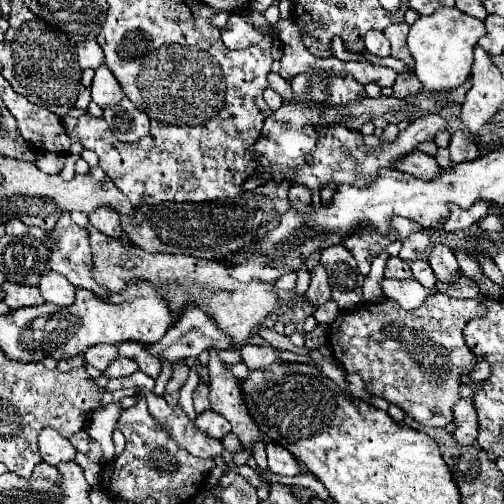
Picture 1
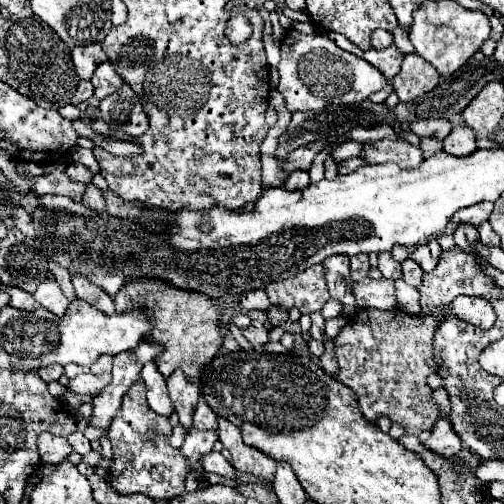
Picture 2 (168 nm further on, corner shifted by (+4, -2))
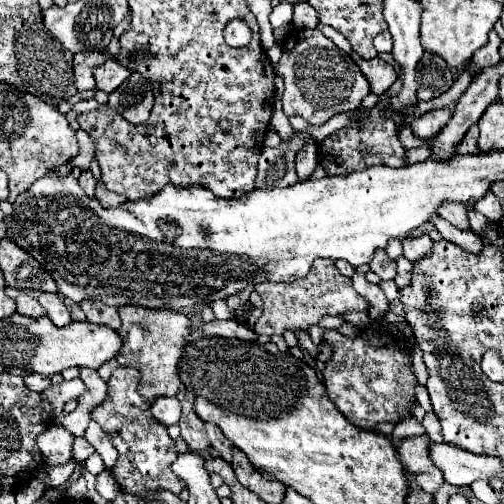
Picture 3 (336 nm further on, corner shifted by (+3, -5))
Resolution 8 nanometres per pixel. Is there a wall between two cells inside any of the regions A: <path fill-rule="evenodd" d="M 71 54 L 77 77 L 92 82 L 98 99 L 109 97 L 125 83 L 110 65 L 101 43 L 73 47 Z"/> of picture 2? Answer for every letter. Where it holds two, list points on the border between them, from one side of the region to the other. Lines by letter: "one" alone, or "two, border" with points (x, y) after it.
A: two, border (108, 62), (102, 62), (91, 74), (90, 79)

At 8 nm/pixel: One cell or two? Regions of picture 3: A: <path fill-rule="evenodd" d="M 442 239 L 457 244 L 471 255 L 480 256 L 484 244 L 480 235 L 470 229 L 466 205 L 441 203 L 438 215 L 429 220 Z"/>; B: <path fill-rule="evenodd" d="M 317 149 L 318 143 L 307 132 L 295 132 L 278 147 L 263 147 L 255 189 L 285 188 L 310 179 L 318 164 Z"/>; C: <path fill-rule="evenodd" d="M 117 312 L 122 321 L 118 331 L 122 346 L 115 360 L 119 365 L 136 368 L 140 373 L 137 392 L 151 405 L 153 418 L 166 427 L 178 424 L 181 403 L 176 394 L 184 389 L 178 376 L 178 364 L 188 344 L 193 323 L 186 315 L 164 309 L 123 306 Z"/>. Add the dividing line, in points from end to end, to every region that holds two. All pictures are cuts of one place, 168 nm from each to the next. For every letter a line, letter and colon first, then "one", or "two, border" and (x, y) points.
A: two, border (437, 215), (440, 215), (454, 226), (470, 229)
B: two, border (311, 138), (294, 155), (296, 176), (300, 180)
C: two, border (175, 397), (158, 396), (151, 405)

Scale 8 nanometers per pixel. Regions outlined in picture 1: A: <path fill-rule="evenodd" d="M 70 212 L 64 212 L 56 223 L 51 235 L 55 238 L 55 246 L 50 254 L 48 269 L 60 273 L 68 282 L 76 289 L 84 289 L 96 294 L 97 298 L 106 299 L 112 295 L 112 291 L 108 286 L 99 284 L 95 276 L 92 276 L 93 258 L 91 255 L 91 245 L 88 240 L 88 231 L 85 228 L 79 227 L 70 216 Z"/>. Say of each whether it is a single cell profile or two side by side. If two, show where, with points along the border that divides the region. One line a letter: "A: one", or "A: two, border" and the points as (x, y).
A: one

